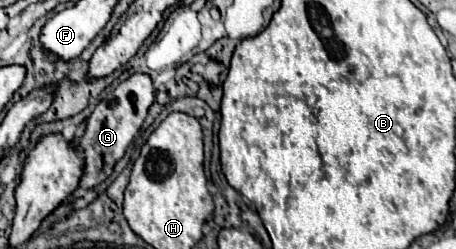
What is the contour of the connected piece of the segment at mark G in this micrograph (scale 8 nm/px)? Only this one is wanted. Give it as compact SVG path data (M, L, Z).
M130 75L126 81L122 81L112 93L108 93L90 113L86 119L86 131L78 139L78 151L84 153L84 175L78 183L78 189L96 187L104 179L108 179L114 171L116 161L120 161L128 149L128 145L138 135L150 105L154 103L154 85L148 75Z

